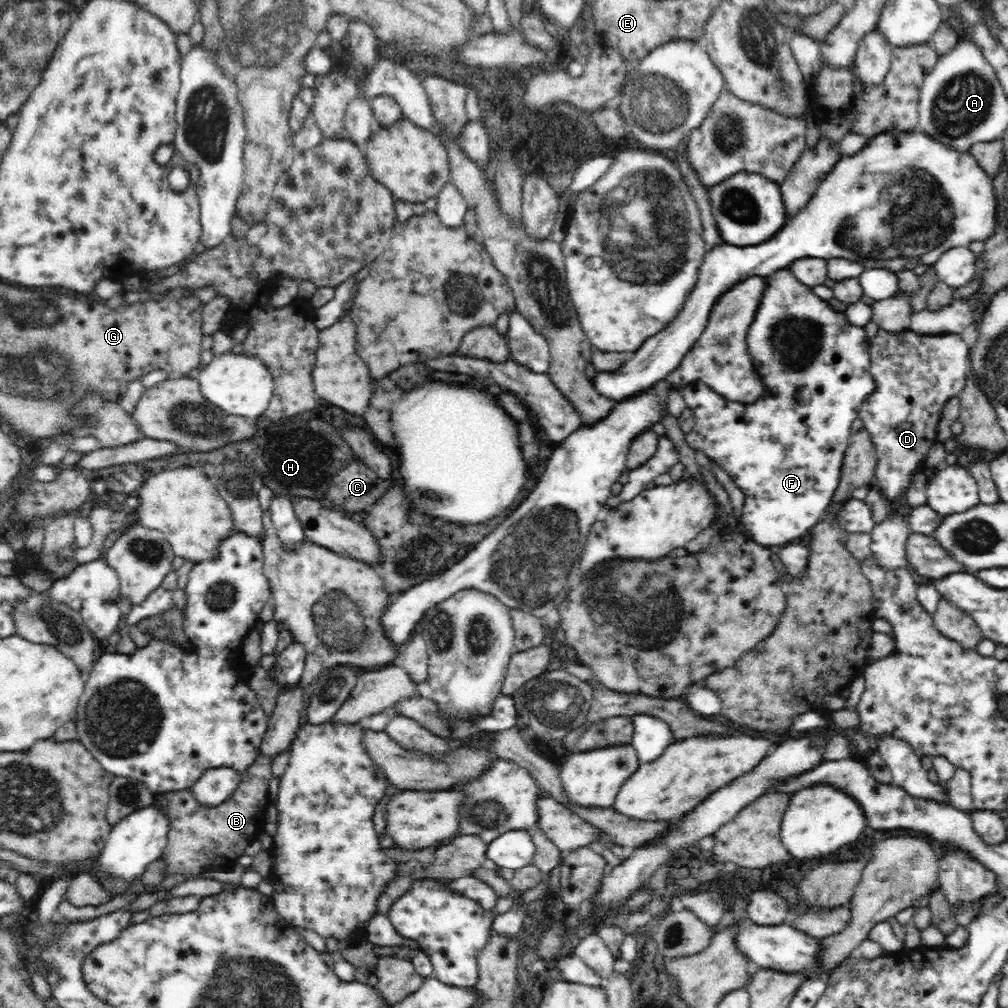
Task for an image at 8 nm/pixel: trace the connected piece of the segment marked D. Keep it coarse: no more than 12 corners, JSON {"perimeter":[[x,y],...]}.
{"perimeter":[[880,330],[859,417],[878,491],[906,491],[970,368],[960,335]]}

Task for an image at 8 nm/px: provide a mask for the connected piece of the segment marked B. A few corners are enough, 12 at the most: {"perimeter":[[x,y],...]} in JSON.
{"perimeter":[[258,752],[218,807],[156,794],[162,874],[231,868],[263,832],[274,756]]}

